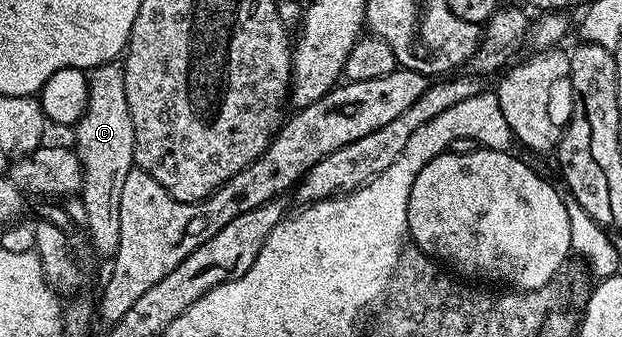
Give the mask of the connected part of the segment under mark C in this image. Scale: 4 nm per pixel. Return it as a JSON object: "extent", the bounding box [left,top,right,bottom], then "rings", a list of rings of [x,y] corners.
{"extent":[73,64,135,259],"rings":[[[122,64],[99,65],[90,70],[87,106],[73,133],[73,148],[83,164],[81,198],[88,216],[85,233],[91,236],[96,255],[111,259],[121,243],[121,186],[125,183],[125,175],[129,175],[135,165],[133,115],[129,111],[129,99],[125,99]]]}

